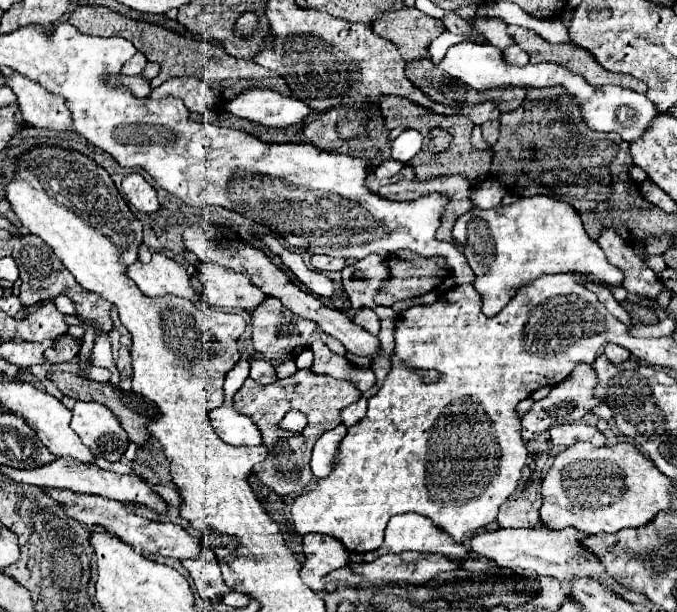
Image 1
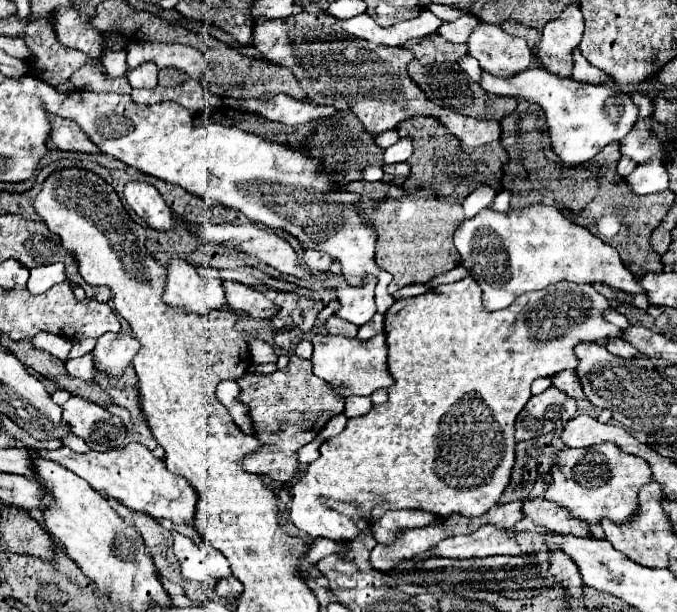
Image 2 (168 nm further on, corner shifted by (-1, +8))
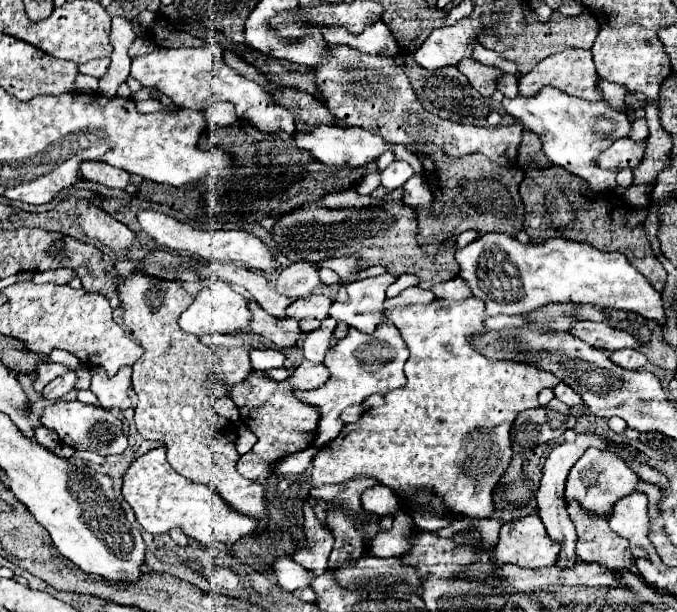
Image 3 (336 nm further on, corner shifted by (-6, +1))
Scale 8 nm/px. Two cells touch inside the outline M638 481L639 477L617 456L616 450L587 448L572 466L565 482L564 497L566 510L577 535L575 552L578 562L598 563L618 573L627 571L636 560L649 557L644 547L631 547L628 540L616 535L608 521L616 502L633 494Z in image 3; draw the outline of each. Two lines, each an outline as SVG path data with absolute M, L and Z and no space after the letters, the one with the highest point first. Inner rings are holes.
M590 447L568 473L564 497L566 503L573 501L580 503L584 511L590 511L593 515L609 516L612 515L618 500L636 491L638 481L639 477L620 456L617 456L616 450L606 451Z
M575 501L568 502L566 510L577 535L575 552L578 562L598 563L611 569L614 573L618 573L627 571L627 568L630 568L636 560L649 557L648 551L645 551L644 547L631 547L628 540L613 532L609 527L609 516L593 515L590 511L584 511L584 508L580 507L580 503Z

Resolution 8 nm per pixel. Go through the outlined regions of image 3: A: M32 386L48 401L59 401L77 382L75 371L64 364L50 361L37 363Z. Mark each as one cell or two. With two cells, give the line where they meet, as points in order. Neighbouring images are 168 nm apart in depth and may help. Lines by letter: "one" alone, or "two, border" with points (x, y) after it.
A: two, border (71, 371), (56, 377), (42, 392)

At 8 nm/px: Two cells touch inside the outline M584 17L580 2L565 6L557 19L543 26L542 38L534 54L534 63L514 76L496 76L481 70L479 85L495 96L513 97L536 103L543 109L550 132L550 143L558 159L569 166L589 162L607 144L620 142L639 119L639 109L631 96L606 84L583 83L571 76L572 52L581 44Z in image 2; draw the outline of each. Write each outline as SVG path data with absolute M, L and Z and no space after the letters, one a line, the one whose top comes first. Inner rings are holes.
M580 2L567 4L557 19L548 21L543 26L534 63L556 76L571 76L574 65L572 52L581 44L583 32L584 17Z
M531 64L524 72L514 73L514 76L496 76L481 70L479 85L484 91L495 96L513 97L517 100L527 100L536 103L543 109L546 123L550 132L550 143L558 159L569 166L579 166L589 162L607 144L620 142L627 133L630 133L635 122L639 119L639 109L631 96L621 90L611 89L606 84L583 83L574 77L560 77L555 73L548 72L546 68Z

